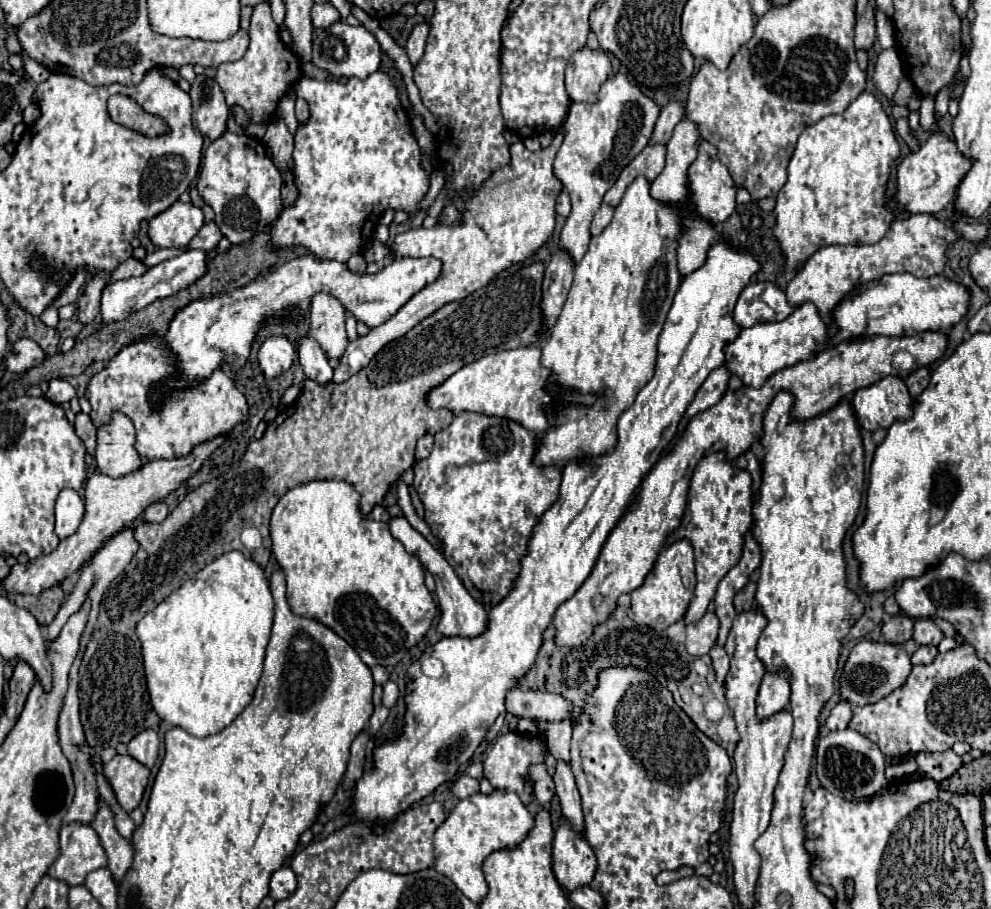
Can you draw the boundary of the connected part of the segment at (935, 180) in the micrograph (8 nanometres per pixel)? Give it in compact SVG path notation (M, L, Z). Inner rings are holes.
M934 131L920 151L908 155L898 165L898 205L908 213L938 213L954 201L962 175L970 169L972 159L958 151L958 145L942 131Z

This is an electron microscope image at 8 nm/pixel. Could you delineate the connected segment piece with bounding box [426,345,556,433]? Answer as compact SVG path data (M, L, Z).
M538 345L520 347L512 351L498 351L458 369L454 375L450 375L450 379L446 379L446 383L440 383L438 387L434 387L434 391L426 395L426 401L434 409L444 407L454 413L472 411L472 413L492 415L492 417L506 417L524 425L528 431L544 433L552 427L544 409L552 407L556 401L546 391L548 377L550 377L550 369L540 365Z

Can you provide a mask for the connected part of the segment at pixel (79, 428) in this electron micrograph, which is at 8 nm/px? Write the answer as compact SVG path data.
M82 411L76 413L74 423L76 423L76 433L78 433L78 437L84 441L86 451L92 455L92 453L96 451L96 425L92 423L90 415L86 415L86 413L82 413Z

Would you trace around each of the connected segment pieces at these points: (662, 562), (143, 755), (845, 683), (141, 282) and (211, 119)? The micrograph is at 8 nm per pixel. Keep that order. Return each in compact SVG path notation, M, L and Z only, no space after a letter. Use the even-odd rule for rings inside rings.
M680 539L660 551L654 571L650 571L646 575L642 587L632 591L632 605L628 609L628 615L638 625L646 625L646 627L654 627L656 631L664 631L672 623L684 619L684 613L694 595L694 587L696 587L694 549L686 539Z
M144 729L128 743L128 753L138 759L142 765L152 767L158 757L158 735L152 729Z
M860 641L850 651L850 657L842 669L842 675L838 677L840 685L840 699L848 701L852 705L870 705L886 695L890 695L894 689L906 683L910 675L912 663L910 655L904 651L902 645L892 643L876 643L876 641Z
M190 249L174 259L168 259L164 263L158 263L156 267L148 269L144 275L140 277L130 277L124 281L114 281L112 285L108 285L102 293L102 321L122 321L126 319L130 313L136 313L140 309L144 309L146 305L150 305L152 301L160 299L160 297L170 297L174 293L178 293L180 289L186 289L188 285L192 285L196 279L200 279L206 273L208 267L208 255L206 251L200 249Z
M196 75L190 89L190 99L194 109L192 111L194 127L212 141L222 137L222 133L226 131L230 109L224 101L220 85L206 75Z

